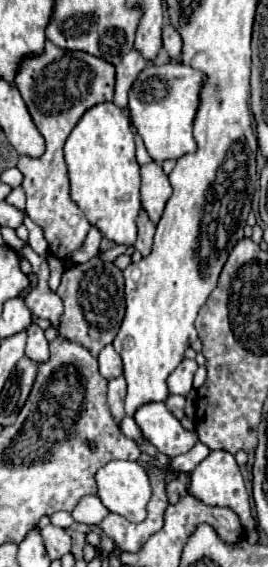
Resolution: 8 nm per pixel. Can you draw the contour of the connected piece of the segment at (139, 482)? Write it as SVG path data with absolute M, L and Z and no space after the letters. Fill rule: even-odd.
M109 461L97 473L97 497L103 505L125 519L139 523L147 517L151 481L137 461Z

